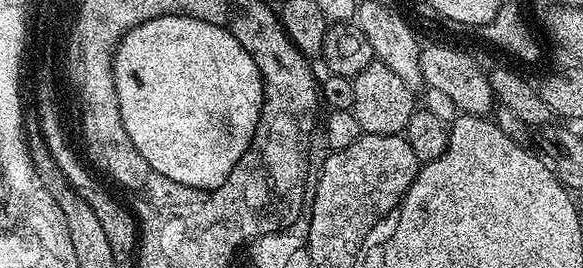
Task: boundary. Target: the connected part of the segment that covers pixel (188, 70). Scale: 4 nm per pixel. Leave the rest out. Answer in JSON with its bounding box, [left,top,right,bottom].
[113,16,265,190]

